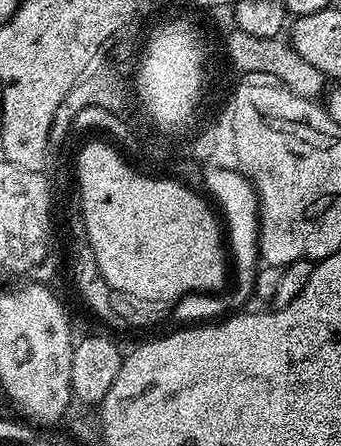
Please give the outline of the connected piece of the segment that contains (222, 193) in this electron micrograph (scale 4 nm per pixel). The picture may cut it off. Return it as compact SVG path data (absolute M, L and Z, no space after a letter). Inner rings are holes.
M205 167L204 184L208 187L207 195L218 205L226 225L226 240L230 245L230 256L236 259L236 292L240 296L251 297L254 292L254 281L258 271L258 201L256 189L245 176L238 175L234 170L224 170ZM224 211L224 216L223 212ZM228 223L228 224L227 224Z

